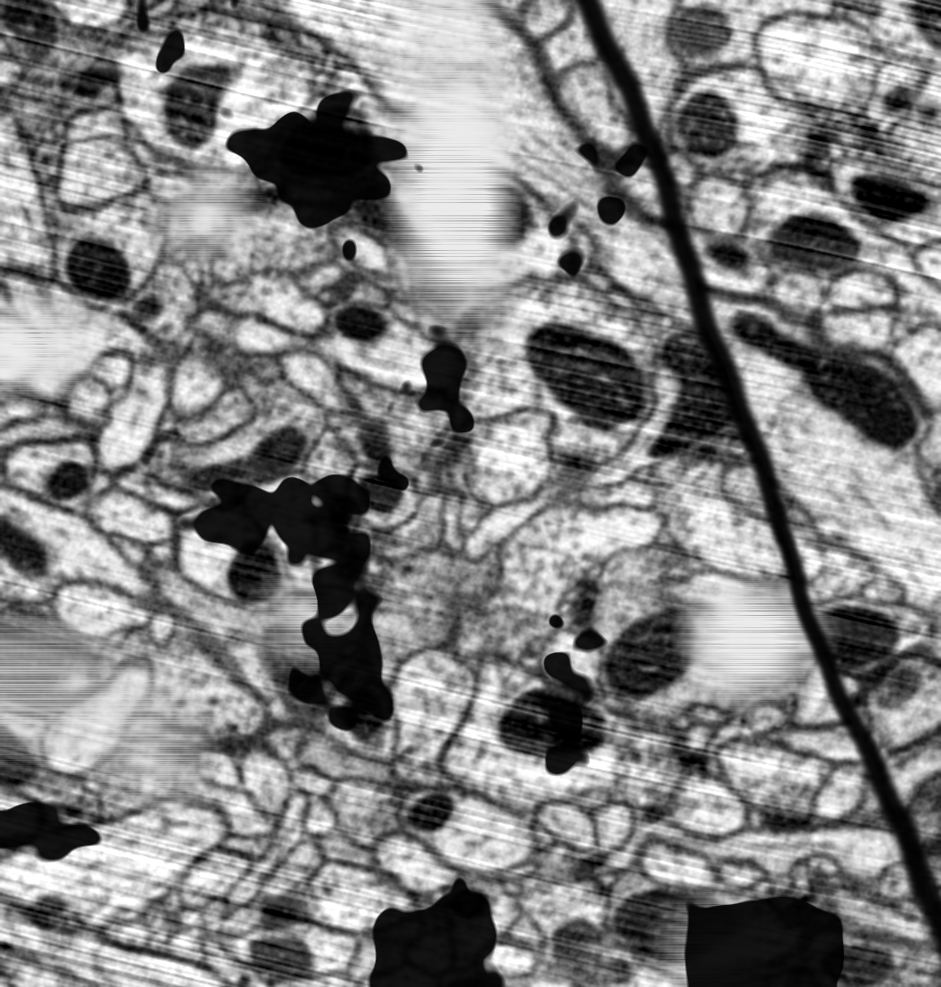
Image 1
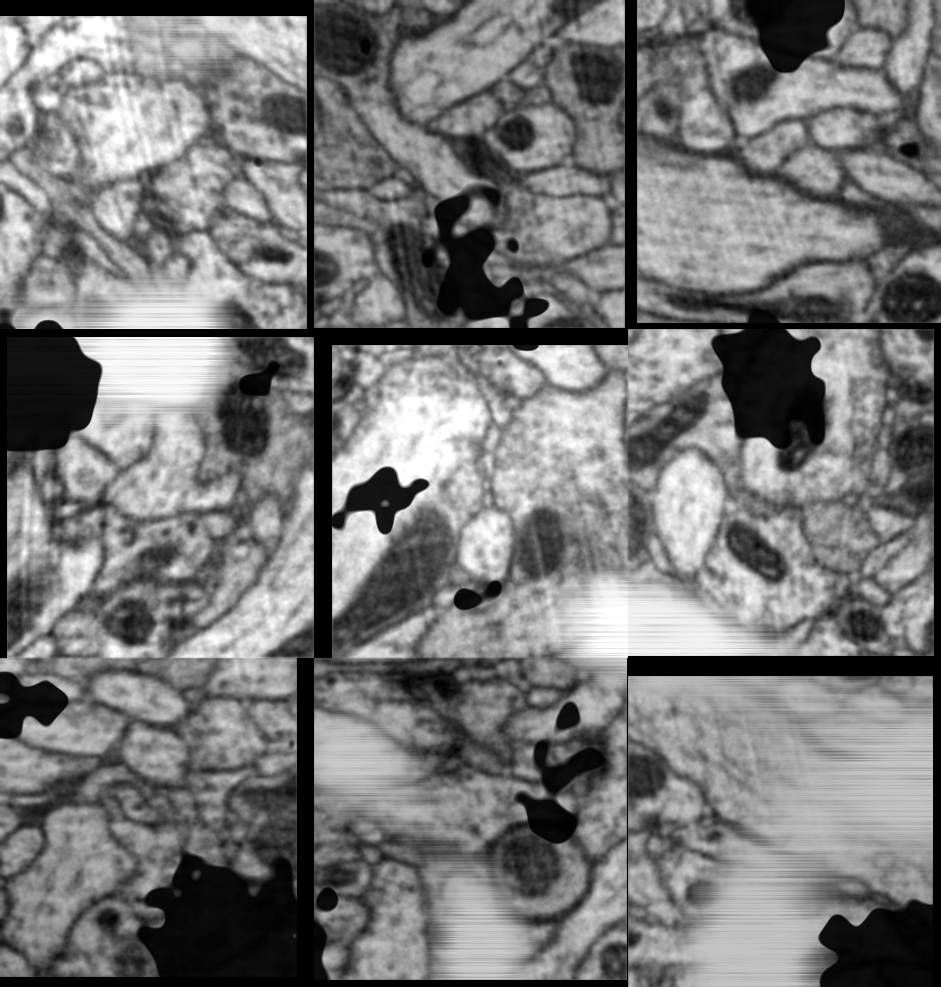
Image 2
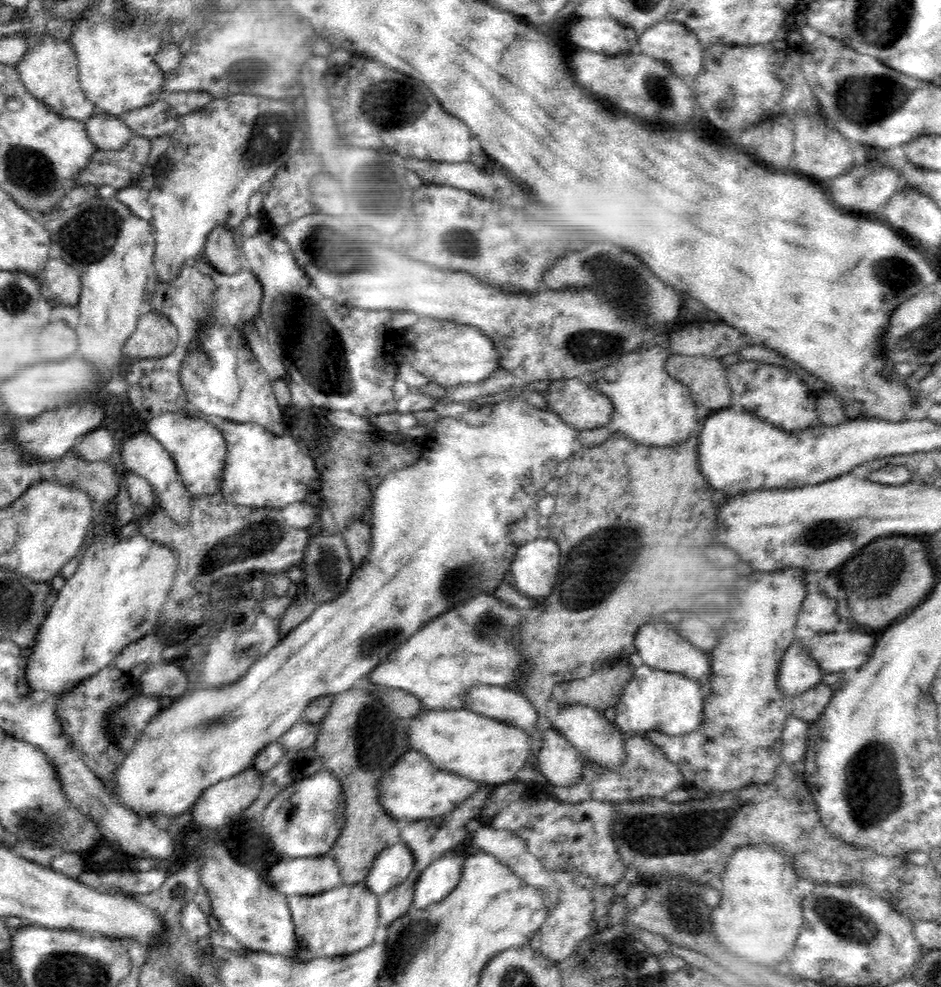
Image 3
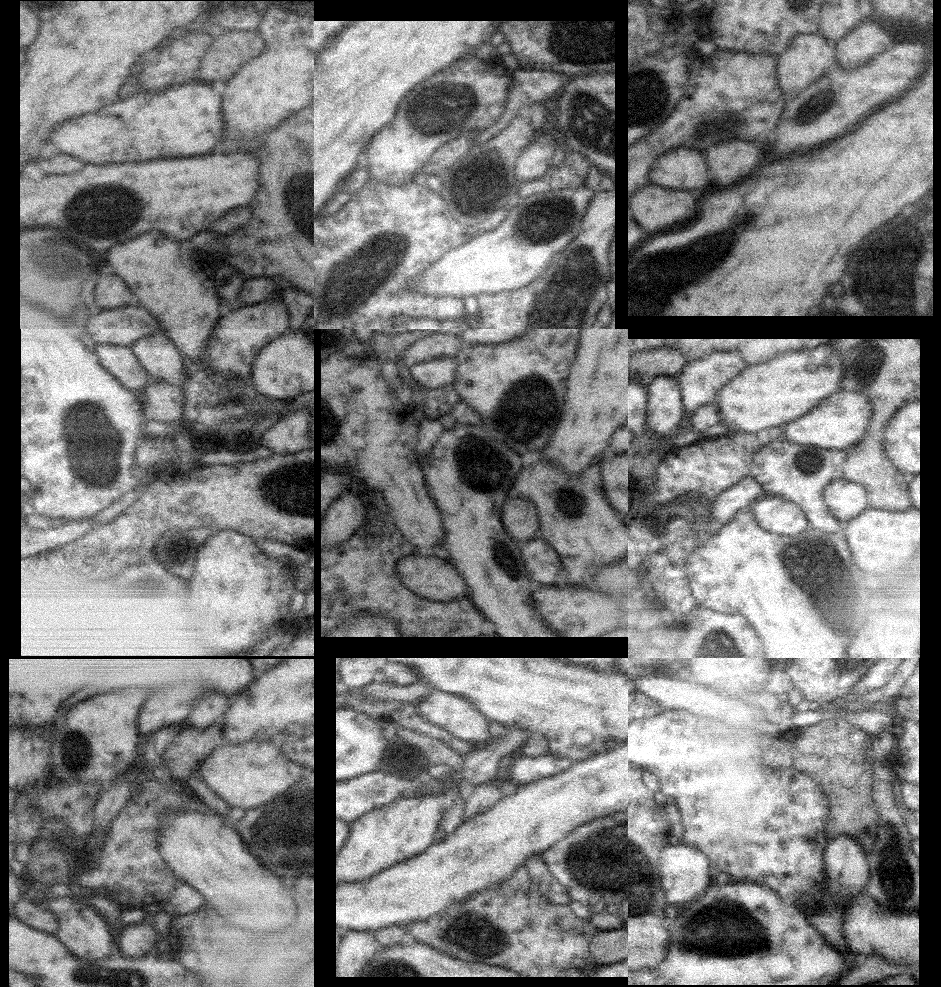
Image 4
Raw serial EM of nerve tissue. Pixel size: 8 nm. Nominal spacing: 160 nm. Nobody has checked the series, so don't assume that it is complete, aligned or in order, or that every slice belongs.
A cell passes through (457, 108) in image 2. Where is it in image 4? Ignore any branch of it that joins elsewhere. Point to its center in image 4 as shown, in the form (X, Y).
(460, 717)

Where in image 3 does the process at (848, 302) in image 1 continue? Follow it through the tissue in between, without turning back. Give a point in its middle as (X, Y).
(822, 153)

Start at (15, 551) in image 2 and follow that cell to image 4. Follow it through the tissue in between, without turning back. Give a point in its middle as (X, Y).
(202, 850)

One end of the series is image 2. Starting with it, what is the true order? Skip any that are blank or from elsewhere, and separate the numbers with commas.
2, 3, 4, 1

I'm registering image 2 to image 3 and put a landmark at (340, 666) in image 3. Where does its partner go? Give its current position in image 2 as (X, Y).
(545, 17)

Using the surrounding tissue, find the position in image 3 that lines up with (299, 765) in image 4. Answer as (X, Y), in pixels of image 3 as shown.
(0, 529)

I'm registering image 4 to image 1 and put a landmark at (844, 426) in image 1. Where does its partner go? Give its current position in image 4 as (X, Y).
(693, 309)

